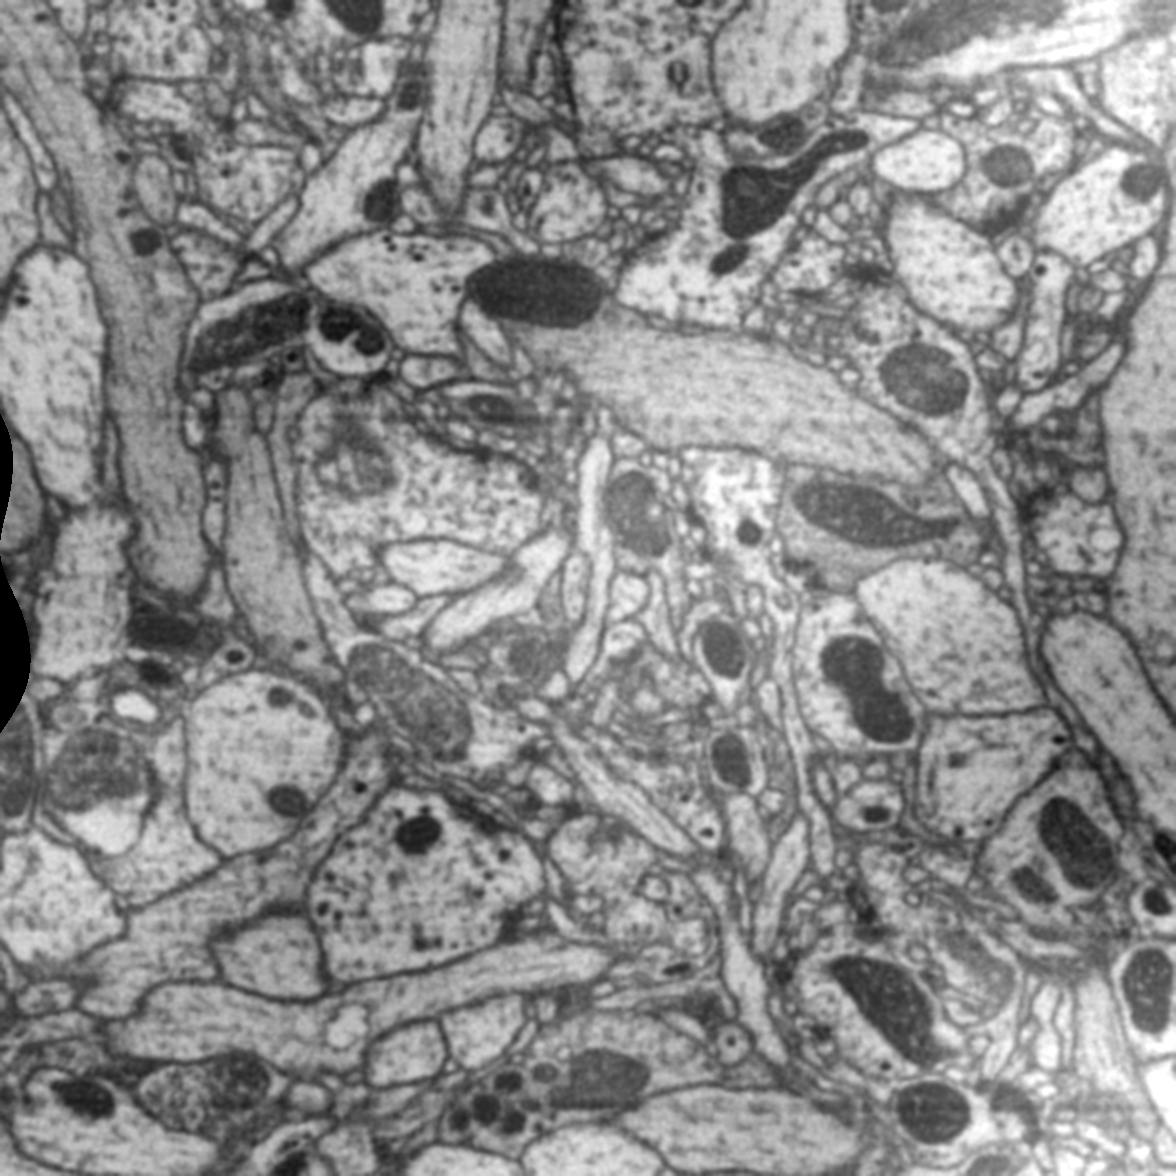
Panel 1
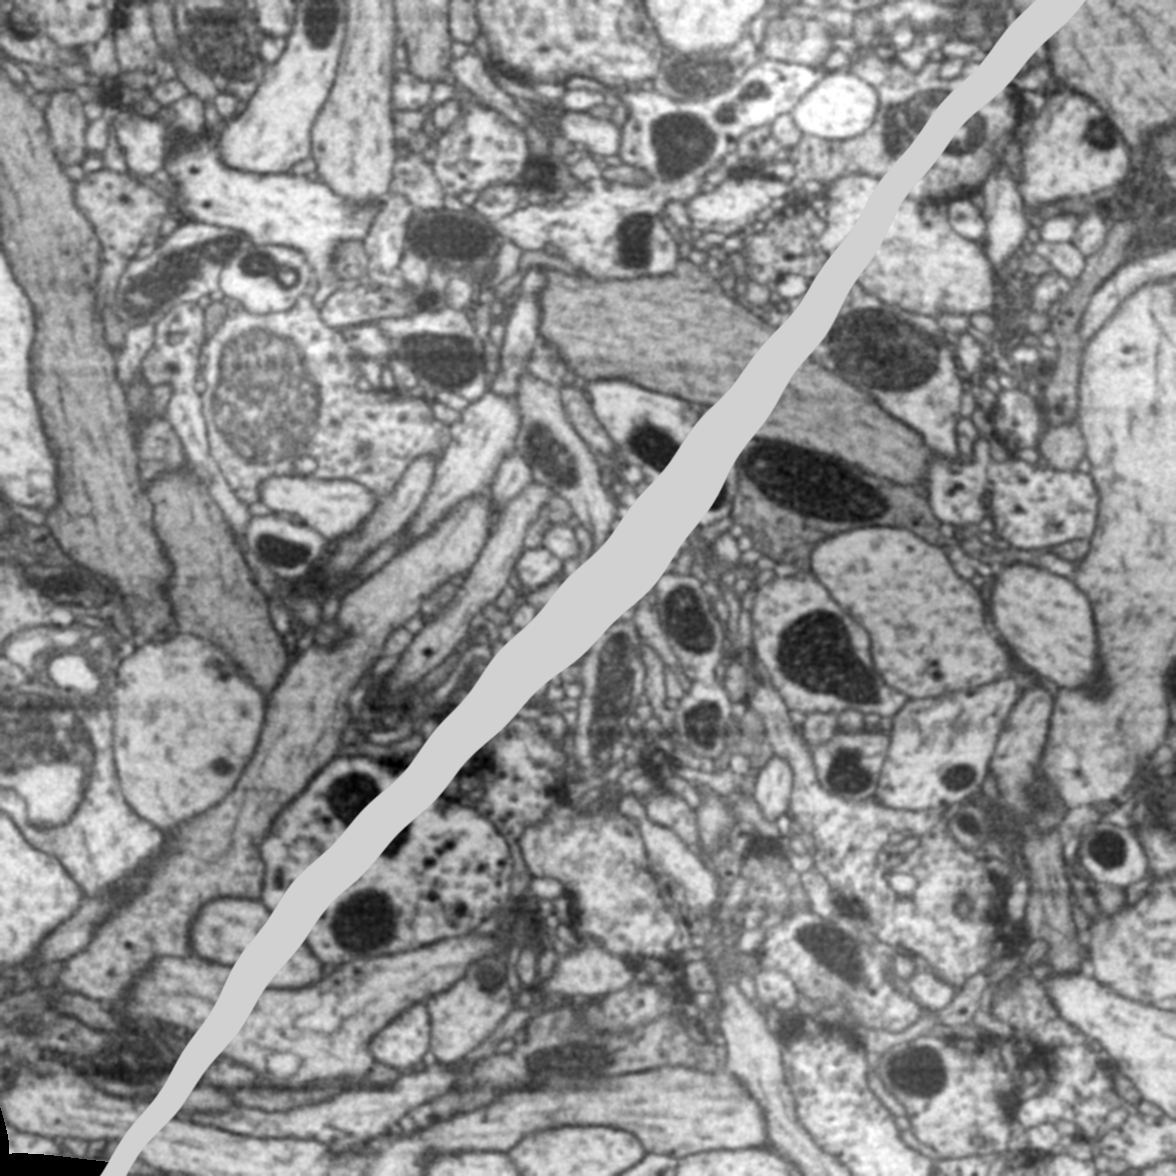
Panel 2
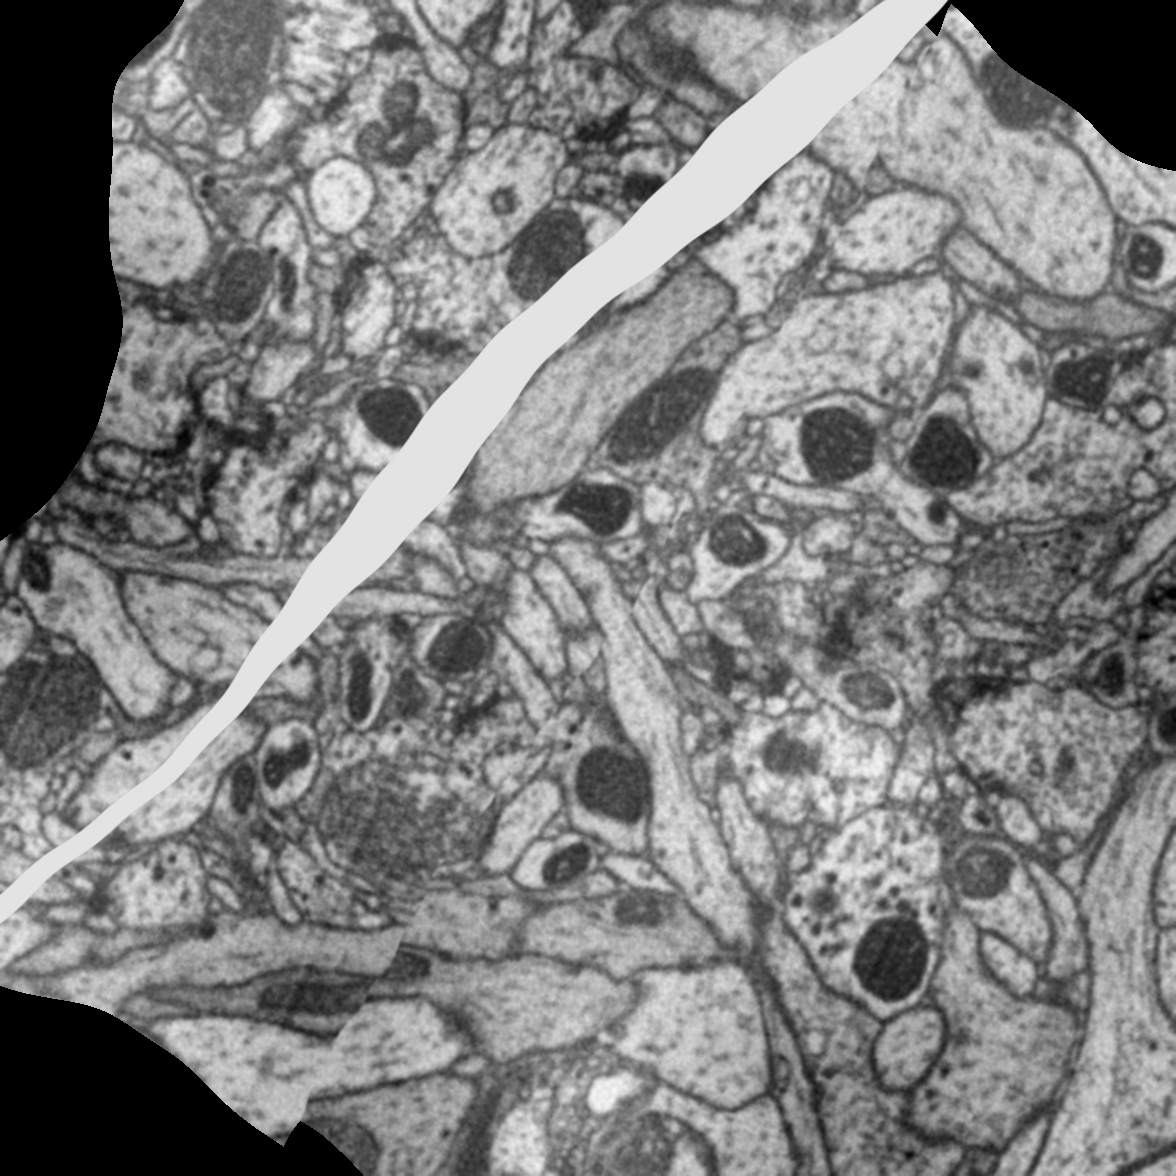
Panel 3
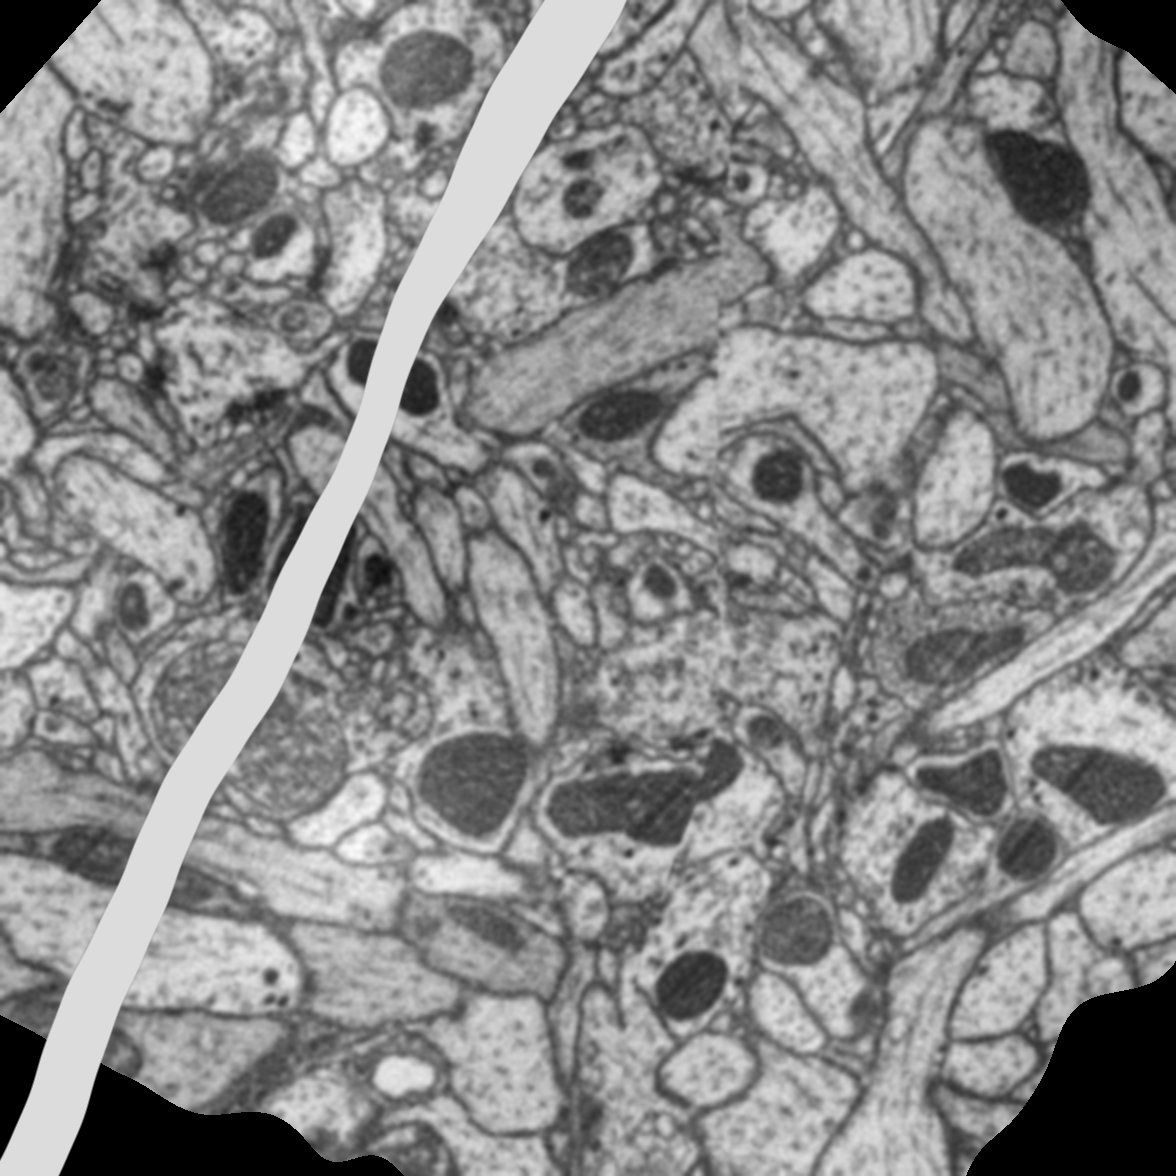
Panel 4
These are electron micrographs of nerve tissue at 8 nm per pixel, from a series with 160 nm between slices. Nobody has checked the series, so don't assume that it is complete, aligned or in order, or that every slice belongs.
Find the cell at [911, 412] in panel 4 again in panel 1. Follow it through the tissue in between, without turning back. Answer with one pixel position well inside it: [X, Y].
[964, 651]

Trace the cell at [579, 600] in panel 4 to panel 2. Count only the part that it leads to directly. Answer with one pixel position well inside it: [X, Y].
[537, 567]

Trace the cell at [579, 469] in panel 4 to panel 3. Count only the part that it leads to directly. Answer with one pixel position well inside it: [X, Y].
[659, 506]

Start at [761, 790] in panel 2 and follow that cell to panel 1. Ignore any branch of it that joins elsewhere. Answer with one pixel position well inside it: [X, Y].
[792, 853]

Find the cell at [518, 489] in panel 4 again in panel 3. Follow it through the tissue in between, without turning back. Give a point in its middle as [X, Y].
[614, 614]

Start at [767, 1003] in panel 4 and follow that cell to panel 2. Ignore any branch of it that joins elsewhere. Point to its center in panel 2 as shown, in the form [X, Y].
[404, 1041]

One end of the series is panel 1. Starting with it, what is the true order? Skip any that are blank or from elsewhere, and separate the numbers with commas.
1, 2, 3, 4

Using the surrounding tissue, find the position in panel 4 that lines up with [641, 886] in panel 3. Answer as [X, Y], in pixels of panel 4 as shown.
[470, 888]

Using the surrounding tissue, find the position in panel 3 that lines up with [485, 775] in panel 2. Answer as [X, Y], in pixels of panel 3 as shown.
[816, 792]

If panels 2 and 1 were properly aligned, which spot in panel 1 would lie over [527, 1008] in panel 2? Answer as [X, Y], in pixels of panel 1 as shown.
[547, 1025]

